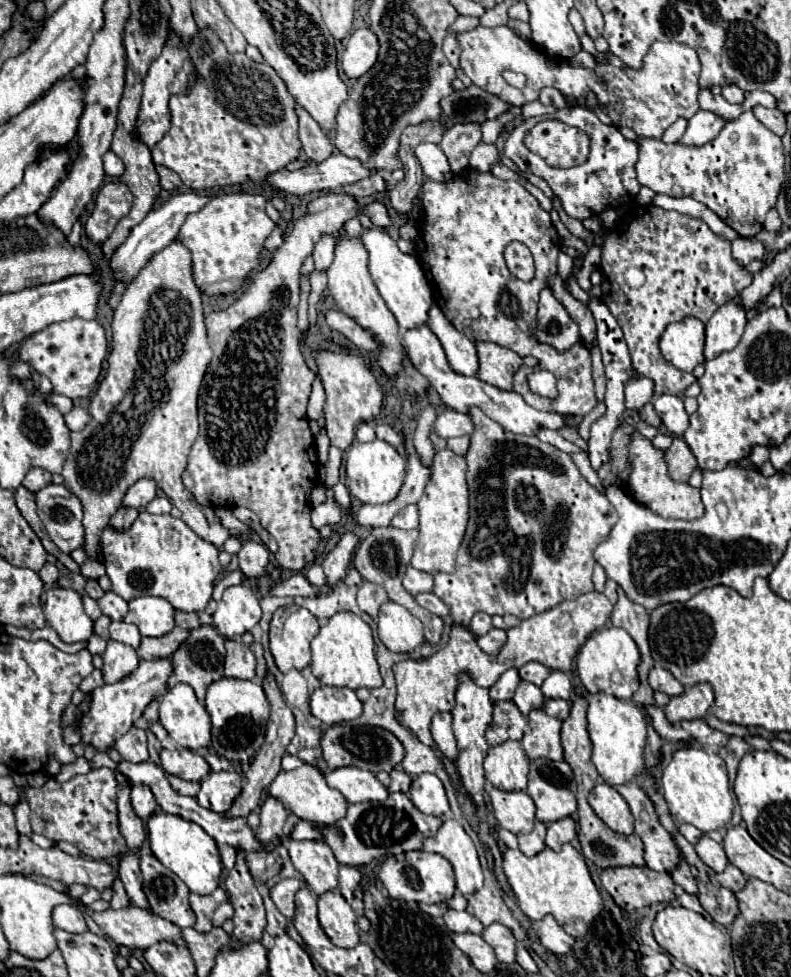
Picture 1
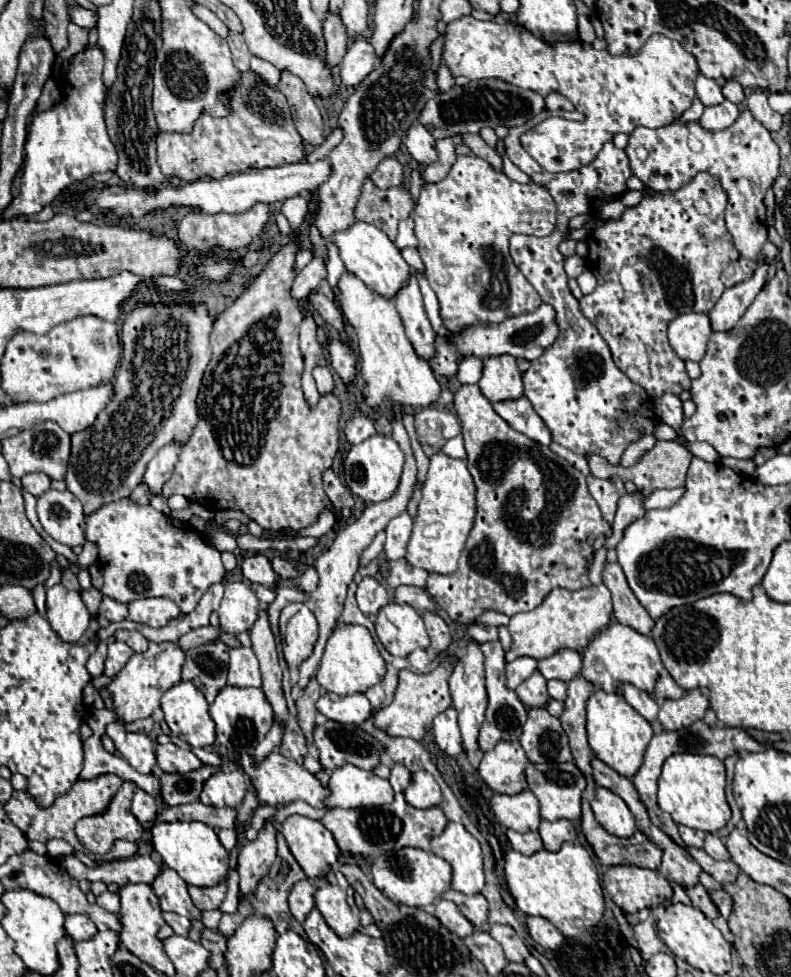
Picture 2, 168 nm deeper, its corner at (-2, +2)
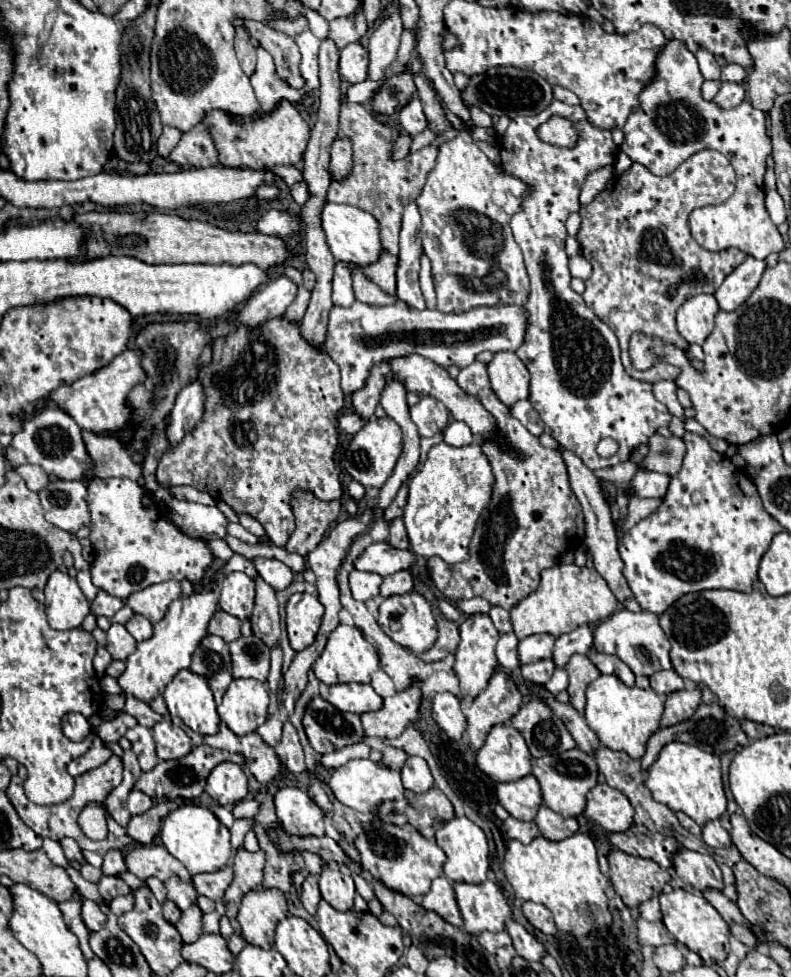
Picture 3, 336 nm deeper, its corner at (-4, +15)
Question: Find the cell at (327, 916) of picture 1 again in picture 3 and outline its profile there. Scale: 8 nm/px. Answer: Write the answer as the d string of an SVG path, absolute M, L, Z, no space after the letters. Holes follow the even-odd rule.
M330 860L327 865L323 865L323 873L319 875L319 889L323 899L329 905L333 905L337 911L353 909L353 899L357 895L353 879L343 875L338 869L338 863L334 860Z

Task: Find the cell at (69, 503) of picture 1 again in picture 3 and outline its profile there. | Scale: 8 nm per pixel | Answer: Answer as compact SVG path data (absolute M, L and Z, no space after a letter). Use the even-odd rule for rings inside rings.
M51 481L41 493L39 493L45 519L53 525L57 525L63 531L77 533L77 529L91 521L89 505L87 505L87 485L81 481Z

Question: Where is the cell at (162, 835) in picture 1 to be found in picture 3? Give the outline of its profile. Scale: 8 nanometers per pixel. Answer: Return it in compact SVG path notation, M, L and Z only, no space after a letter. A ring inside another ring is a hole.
M195 803L179 805L163 819L161 841L167 847L167 851L191 871L191 875L219 871L229 863L233 855L229 843L229 829L207 807Z

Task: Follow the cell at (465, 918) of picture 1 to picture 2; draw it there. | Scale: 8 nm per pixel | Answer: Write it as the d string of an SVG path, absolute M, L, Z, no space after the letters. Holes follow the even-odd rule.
M437 900L437 904L435 904L435 916L441 920L441 924L447 930L455 932L461 938L465 938L465 936L475 932L475 926L461 914L461 910L459 910L459 906L455 906L455 902Z

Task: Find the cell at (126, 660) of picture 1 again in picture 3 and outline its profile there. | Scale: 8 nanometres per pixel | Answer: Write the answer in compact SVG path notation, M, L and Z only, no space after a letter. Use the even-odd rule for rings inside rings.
M111 623L107 631L107 651L111 653L113 659L125 661L135 651L135 643L137 641L129 635L129 631L123 625Z

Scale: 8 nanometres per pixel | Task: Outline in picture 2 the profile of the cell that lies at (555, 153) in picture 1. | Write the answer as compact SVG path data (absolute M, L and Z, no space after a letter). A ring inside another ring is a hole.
M463 16L447 24L445 48L447 48L447 66L451 68L453 76L467 76L469 80L499 78L503 82L511 82L513 86L533 90L541 96L547 96L549 92L559 92L567 96L573 102L573 106L579 108L579 112L587 116L585 122L567 122L563 118L547 118L521 136L523 148L547 172L571 172L581 166L587 166L589 162L595 160L601 146L609 142L617 132L631 134L637 126L661 128L661 126L671 124L683 114L683 110L687 110L693 104L695 78L699 74L695 56L687 52L677 40L671 40L663 34L653 34L635 56L611 56L607 50L593 50L585 42L583 44L581 42L549 44L541 38L535 38L529 30L523 30L523 26L519 24L495 24L495 22L475 20L473 16Z

